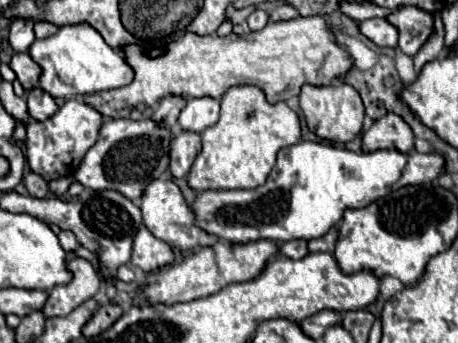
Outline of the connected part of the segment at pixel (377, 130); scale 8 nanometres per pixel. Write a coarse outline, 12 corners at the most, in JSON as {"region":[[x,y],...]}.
{"region":[[385,114],[363,134],[363,152],[413,150],[413,130]]}

